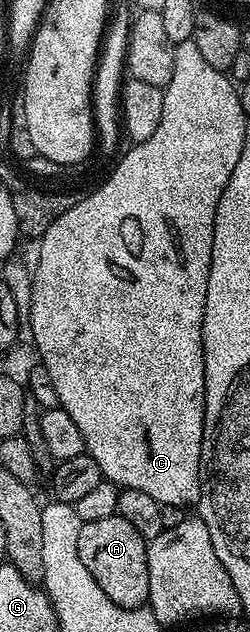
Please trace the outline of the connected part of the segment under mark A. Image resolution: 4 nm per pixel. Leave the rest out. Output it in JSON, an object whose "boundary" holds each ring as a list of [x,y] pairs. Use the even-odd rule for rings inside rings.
{"boundary":[[[122,517],[95,519],[82,524],[77,536],[79,559],[91,571],[91,579],[103,587],[103,595],[124,609],[140,609],[149,599],[149,572],[147,555],[149,547],[143,535]]]}

